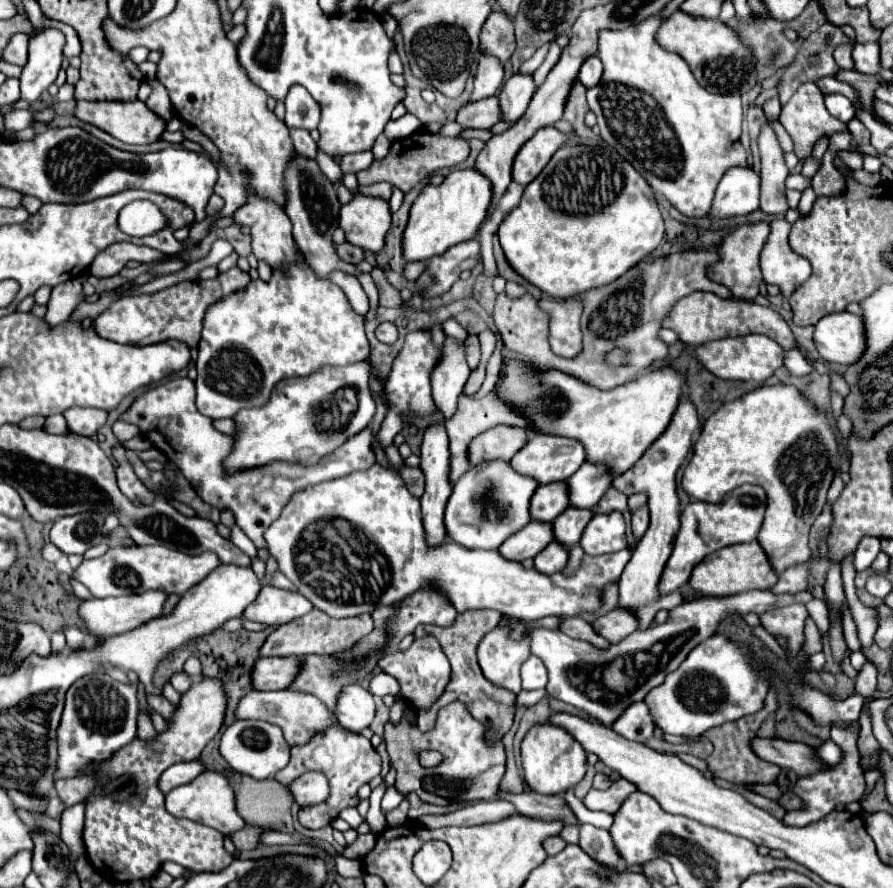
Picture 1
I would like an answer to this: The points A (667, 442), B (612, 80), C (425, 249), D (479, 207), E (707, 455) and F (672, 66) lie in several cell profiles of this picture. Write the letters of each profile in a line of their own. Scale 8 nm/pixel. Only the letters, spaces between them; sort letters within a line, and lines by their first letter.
A
B F
C D
E

